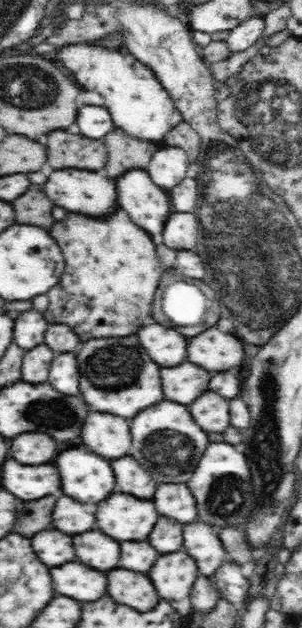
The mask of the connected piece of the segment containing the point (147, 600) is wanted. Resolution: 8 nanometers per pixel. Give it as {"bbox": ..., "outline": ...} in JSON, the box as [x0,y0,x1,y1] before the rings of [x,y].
{"bbox":[107,568,161,612],"outline":[[[119,568],[111,570],[107,578],[109,578],[107,586],[109,596],[119,604],[127,604],[139,612],[149,612],[161,600],[153,582],[145,574]]]}

